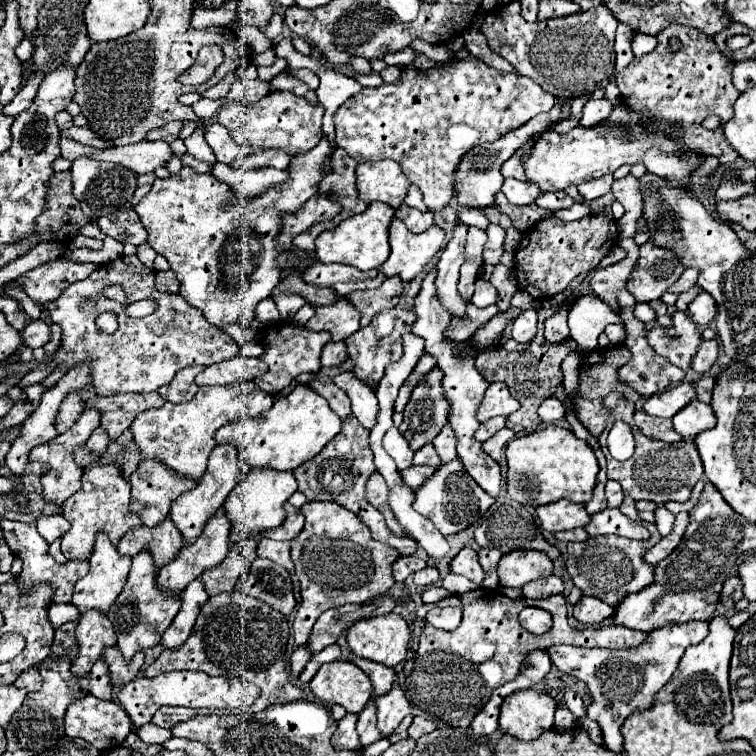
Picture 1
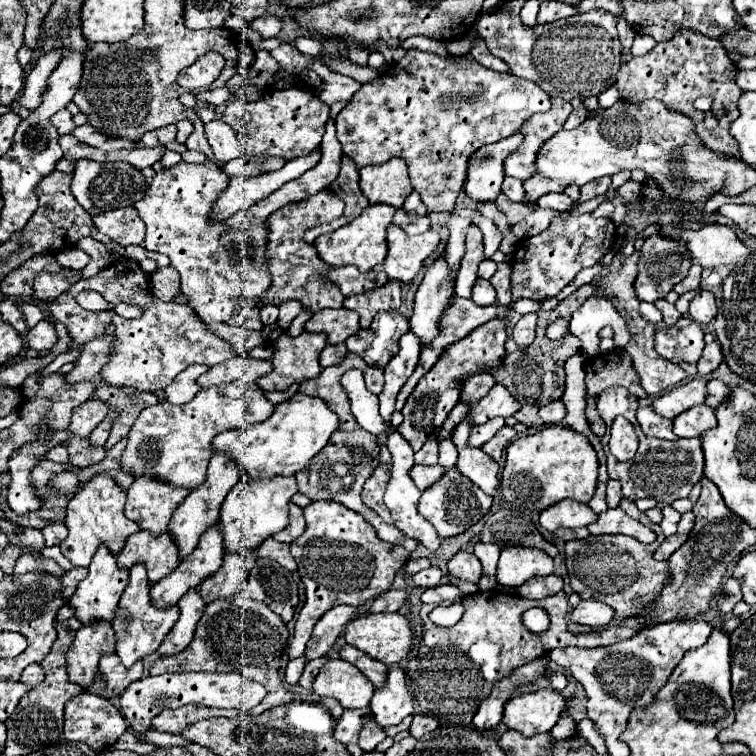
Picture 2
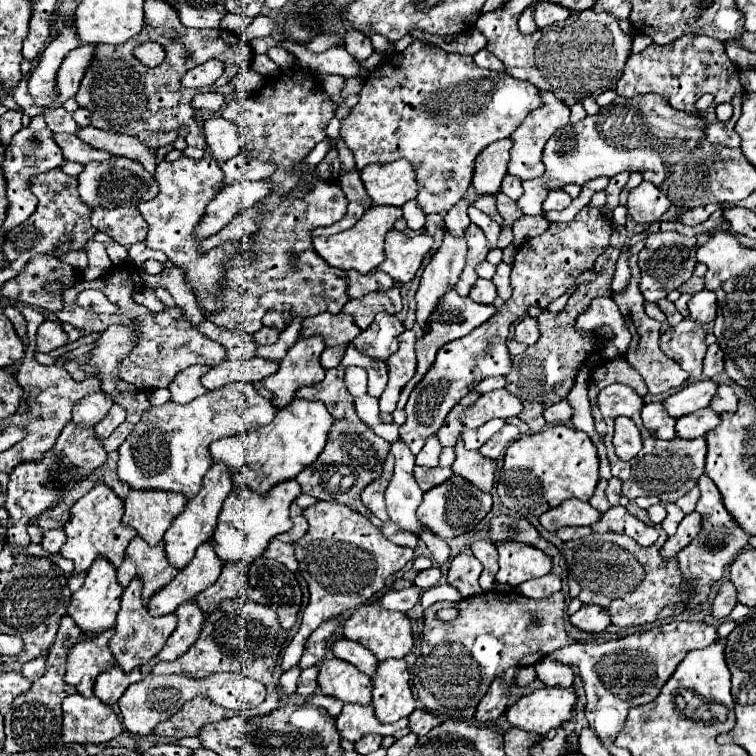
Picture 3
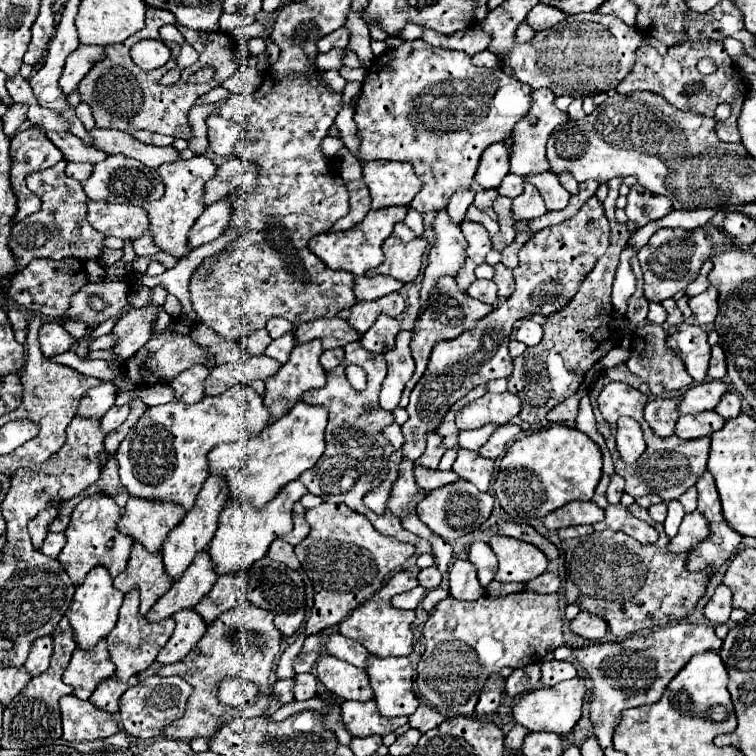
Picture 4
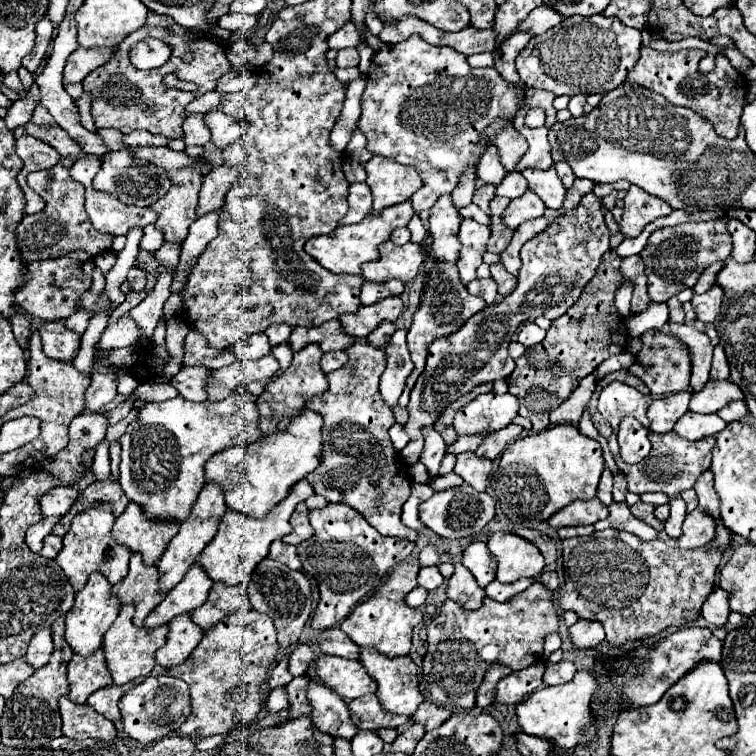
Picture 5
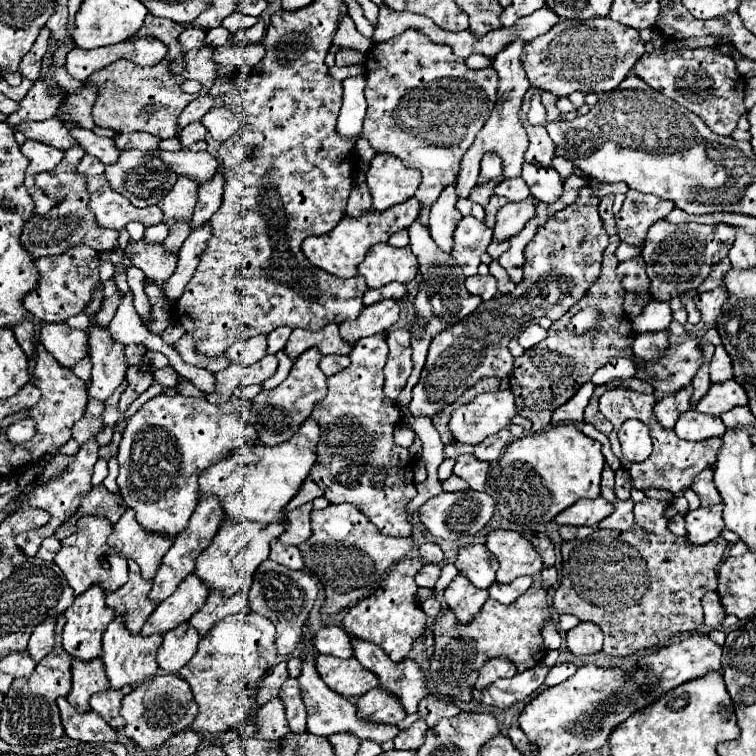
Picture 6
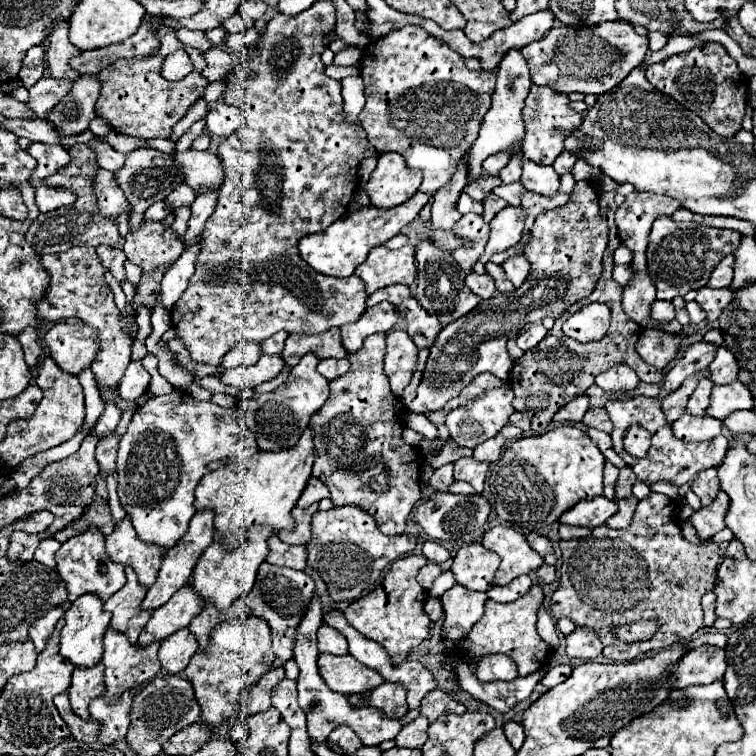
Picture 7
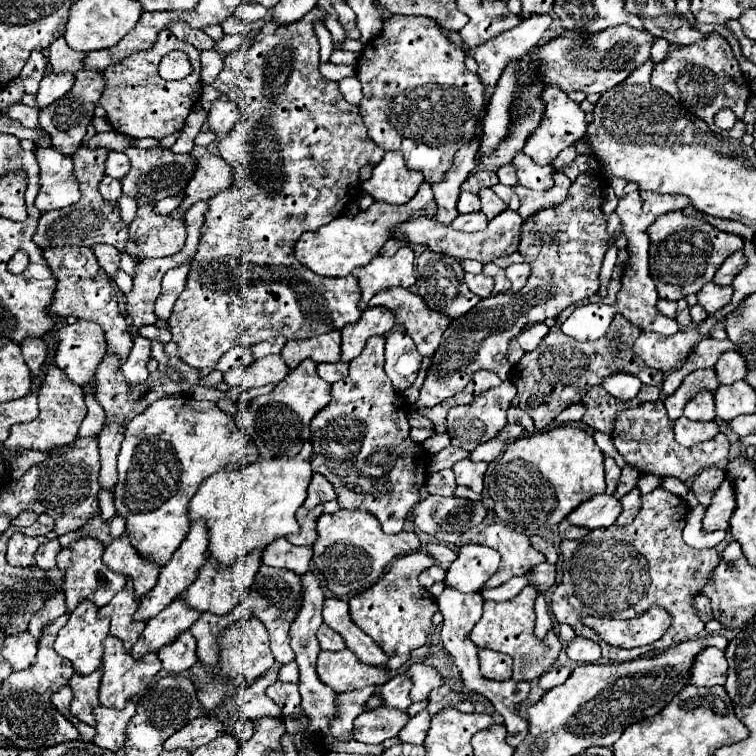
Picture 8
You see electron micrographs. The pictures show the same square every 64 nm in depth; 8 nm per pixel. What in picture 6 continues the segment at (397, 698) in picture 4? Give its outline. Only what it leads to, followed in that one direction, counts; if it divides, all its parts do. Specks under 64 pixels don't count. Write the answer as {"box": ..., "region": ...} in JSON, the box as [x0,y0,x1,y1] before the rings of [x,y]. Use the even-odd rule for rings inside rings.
{"box":[352,638,428,714],"region":[[[352,638],[352,646],[354,646],[354,658],[366,670],[378,676],[380,688],[392,692],[406,714],[414,714],[418,702],[428,694],[426,678],[420,666],[408,658],[402,662],[392,662],[386,656],[386,652],[380,650],[376,644],[368,644],[356,638]]]}

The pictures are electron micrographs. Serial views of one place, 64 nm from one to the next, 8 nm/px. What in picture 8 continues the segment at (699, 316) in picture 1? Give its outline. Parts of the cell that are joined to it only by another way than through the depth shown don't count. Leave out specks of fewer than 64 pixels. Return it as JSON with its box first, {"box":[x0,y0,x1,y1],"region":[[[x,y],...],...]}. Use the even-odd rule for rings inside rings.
{"box":[698,284,732,314],"region":[[[704,284],[704,288],[698,292],[698,304],[706,308],[708,314],[718,312],[728,304],[732,298],[732,286],[718,286],[718,284]]]}

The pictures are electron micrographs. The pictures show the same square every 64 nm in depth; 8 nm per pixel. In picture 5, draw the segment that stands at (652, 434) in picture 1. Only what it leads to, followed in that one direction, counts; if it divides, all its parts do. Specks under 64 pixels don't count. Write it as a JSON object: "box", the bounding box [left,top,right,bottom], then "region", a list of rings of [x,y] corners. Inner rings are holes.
{"box":[648,392,690,434],"region":[[[678,392],[666,398],[654,400],[648,408],[650,430],[658,434],[672,432],[676,420],[688,410],[688,402],[690,402],[690,392]]]}

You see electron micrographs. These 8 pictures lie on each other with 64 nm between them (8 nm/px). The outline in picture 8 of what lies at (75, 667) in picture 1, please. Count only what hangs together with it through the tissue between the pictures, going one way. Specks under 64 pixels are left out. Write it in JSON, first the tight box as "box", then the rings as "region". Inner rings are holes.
{"box":[70,668,102,726],"region":[[[98,668],[96,672],[88,674],[88,676],[80,676],[74,674],[70,678],[70,688],[74,692],[74,698],[70,702],[70,712],[72,716],[76,716],[78,720],[94,726],[94,716],[92,716],[92,708],[98,704],[98,688],[100,688],[100,680],[102,680],[102,668]]]}

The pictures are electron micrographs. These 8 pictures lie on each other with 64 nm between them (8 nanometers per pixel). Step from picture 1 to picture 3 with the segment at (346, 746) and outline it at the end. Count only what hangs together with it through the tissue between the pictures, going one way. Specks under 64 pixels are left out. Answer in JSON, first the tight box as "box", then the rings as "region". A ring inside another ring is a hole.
{"box":[336,704,408,742],"region":[[[344,704],[342,714],[336,718],[336,726],[338,726],[340,738],[356,742],[368,732],[380,734],[382,737],[392,736],[396,730],[402,730],[402,728],[408,726],[408,718],[402,718],[394,724],[380,724],[374,716],[372,704],[368,704],[368,706]]]}

